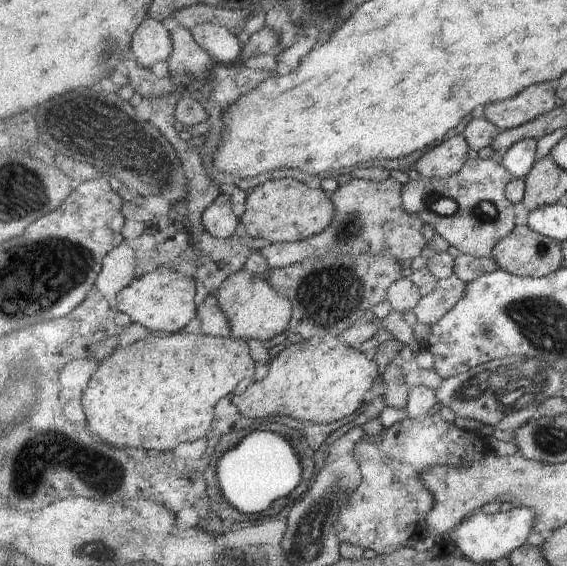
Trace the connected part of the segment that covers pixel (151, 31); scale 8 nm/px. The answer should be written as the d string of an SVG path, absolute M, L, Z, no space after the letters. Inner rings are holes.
M147 17L137 32L134 33L131 50L135 55L134 62L147 69L152 68L158 62L168 62L173 53L171 31L168 30L163 21Z

